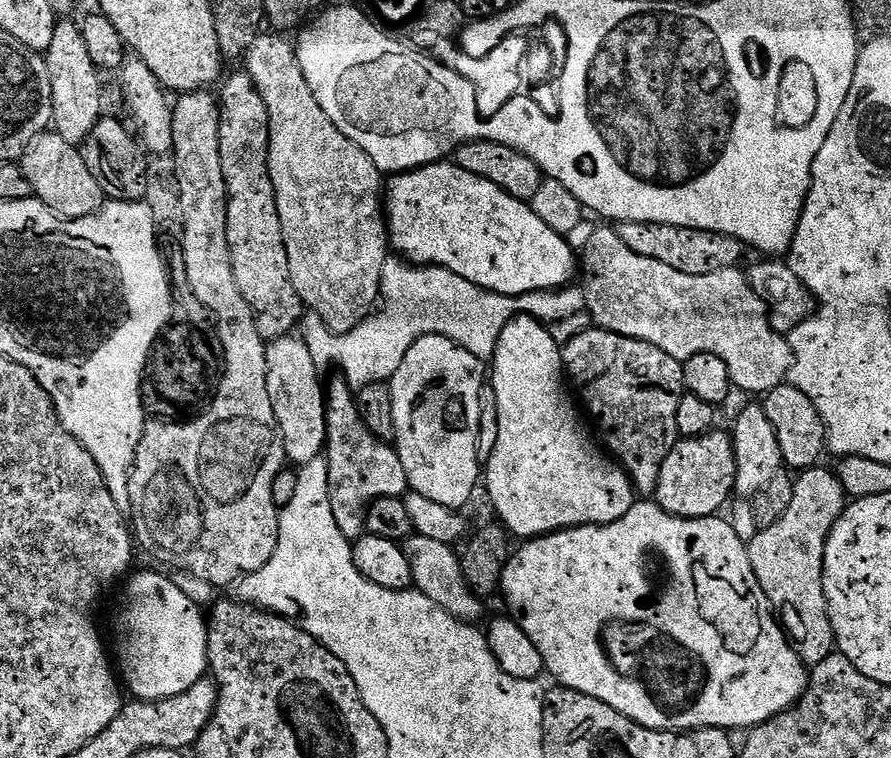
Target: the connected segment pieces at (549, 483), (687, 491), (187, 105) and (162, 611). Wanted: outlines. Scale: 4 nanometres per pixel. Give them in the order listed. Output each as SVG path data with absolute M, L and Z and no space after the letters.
M515 316L513 320L506 322L506 326L498 338L496 352L492 355L490 361L490 382L494 386L494 394L498 398L498 442L494 445L494 454L490 454L490 462L483 469L482 484L483 487L488 487L488 500L492 503L493 510L496 511L495 519L503 524L513 537L535 538L547 536L550 532L562 532L566 528L581 528L583 524L618 522L618 518L626 515L638 500L638 493L633 488L628 473L597 441L597 445L592 441L593 433L591 431L588 433L584 429L584 424L580 421L580 416L582 417L581 409L578 407L577 401L570 395L570 388L566 383L561 345L559 343L556 345L555 338L548 332L551 332L549 325L536 320L533 316Z
M713 430L701 436L686 436L676 441L674 450L666 454L658 474L655 503L675 516L702 518L717 515L720 507L729 503L734 492L736 463L731 435L727 431Z
M208 90L186 92L177 100L180 101L171 105L170 156L176 159L176 188L180 191L180 216L184 219L180 245L186 258L186 278L190 278L190 290L194 290L194 298L206 306L220 336L222 375L207 407L185 419L188 420L185 424L169 422L164 418L152 418L145 423L142 442L138 442L130 473L130 506L127 511L135 543L139 547L141 544L158 563L165 564L160 566L189 572L194 578L202 578L202 582L213 586L235 585L251 572L262 570L278 546L280 514L272 487L274 478L285 471L286 457L282 430L278 426L278 418L274 418L274 406L270 406L270 394L266 390L266 341L262 334L258 334L254 314L250 306L246 306L246 298L242 298L238 282L234 282L230 242L226 238L226 178L222 178L222 154L218 154L220 102Z
M140 572L136 577L133 575L127 581L128 593L116 616L114 660L118 665L123 687L127 691L129 688L133 692L131 695L137 700L174 698L174 694L182 694L182 690L190 690L194 682L205 679L208 672L208 626L205 613L200 613L203 612L201 605L195 604L193 600L186 598L186 594L182 594L182 590L178 590L171 575L160 572Z

